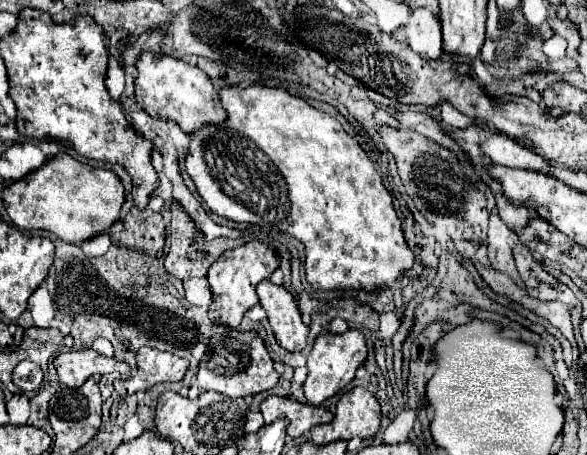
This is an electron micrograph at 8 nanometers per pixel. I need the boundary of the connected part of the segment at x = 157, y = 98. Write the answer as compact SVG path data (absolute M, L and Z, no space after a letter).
M142 52L136 62L136 70L138 70L138 76L134 80L136 102L152 118L162 118L162 120L170 118L186 134L196 132L204 124L218 124L226 120L226 112L218 100L218 90L200 68L190 66L184 60L178 60L172 56Z

